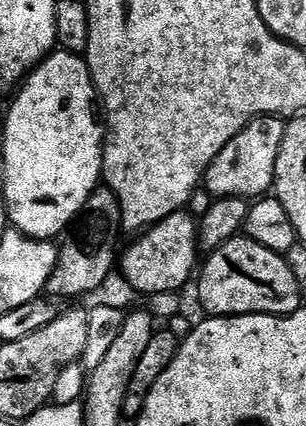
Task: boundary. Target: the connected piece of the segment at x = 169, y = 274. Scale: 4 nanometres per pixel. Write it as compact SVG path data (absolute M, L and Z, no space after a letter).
M181 212L166 216L166 220L148 227L137 238L140 239L130 243L125 254L123 251L118 270L124 273L125 280L138 293L149 296L162 292L180 292L191 278L193 281L198 266L198 222L191 214Z

